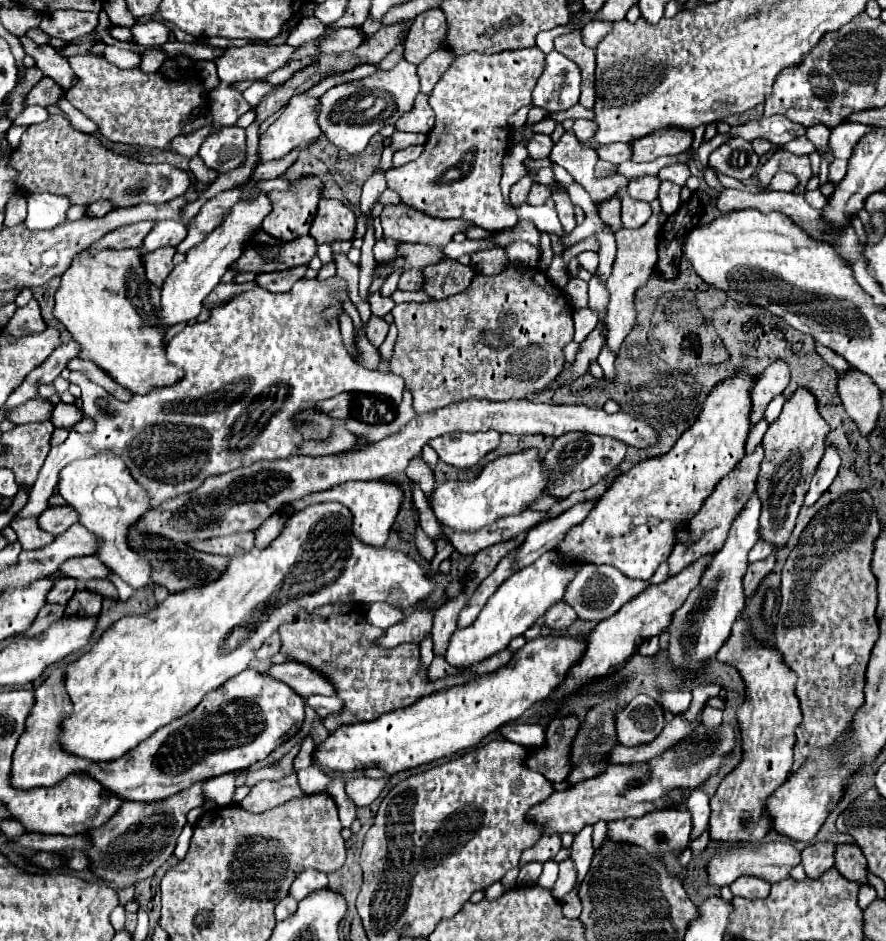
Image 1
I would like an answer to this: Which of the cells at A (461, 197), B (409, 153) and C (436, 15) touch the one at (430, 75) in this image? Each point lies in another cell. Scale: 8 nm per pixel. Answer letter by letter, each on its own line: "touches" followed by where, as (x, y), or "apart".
A: touches (442, 75)
B: apart
C: touches (431, 53)

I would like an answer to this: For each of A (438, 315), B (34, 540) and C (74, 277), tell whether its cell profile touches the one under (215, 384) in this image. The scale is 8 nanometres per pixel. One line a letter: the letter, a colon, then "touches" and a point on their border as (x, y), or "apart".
A: touches (399, 375)
B: touches (27, 516)
C: touches (167, 384)

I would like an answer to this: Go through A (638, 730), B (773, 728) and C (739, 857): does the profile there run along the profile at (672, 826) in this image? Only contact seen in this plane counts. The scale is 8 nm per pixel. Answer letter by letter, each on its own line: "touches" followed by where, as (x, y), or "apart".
A: apart
B: apart
C: apart

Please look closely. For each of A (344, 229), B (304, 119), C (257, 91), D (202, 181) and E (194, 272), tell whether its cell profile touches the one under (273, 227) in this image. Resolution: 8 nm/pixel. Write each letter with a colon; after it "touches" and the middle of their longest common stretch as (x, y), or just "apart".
A: touches (314, 215)
B: apart
C: apart
D: apart
E: touches (269, 210)

